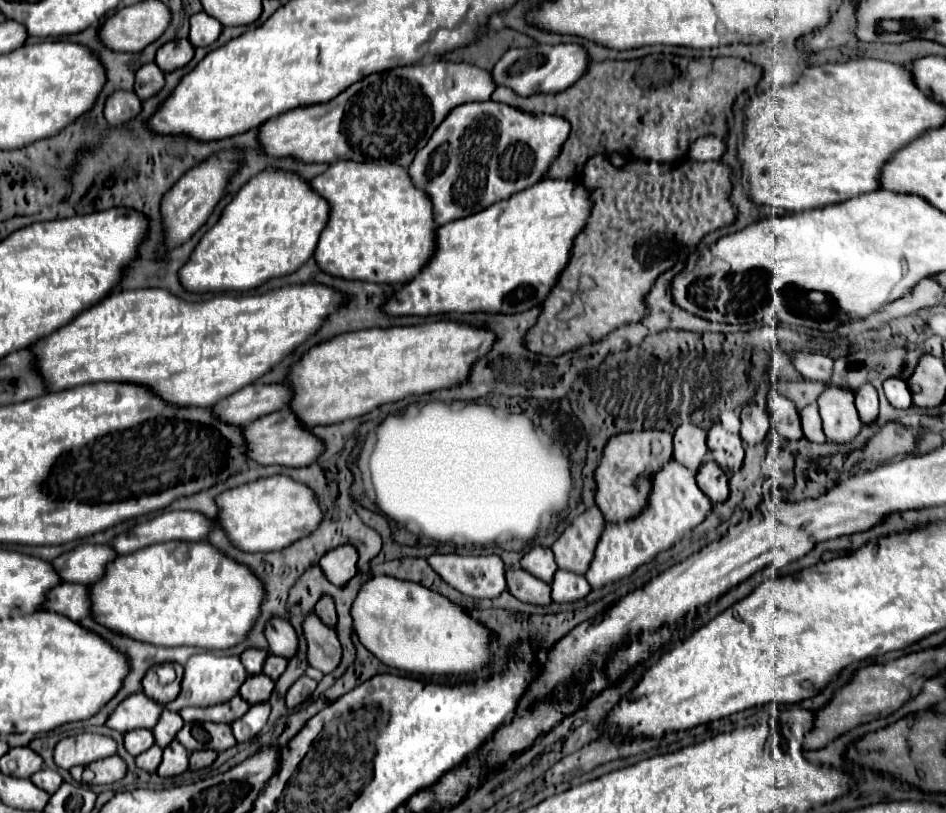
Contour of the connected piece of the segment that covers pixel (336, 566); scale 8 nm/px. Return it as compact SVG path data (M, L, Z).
M337 546L319 560L325 576L335 586L345 586L357 574L357 550L355 546Z

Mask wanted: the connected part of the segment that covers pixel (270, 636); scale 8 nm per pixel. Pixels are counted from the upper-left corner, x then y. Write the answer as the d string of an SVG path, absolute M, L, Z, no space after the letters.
M271 618L267 622L265 640L269 644L269 652L277 656L291 658L297 652L297 634L285 618Z

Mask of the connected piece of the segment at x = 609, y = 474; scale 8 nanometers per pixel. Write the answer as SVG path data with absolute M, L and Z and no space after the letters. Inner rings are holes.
M643 430L643 432L629 432L617 434L617 438L609 438L605 450L601 450L601 458L595 470L595 504L601 508L607 522L621 522L635 514L639 514L649 498L651 492L651 476L671 460L673 442L671 434L665 430ZM659 442L661 452L653 454L651 444Z

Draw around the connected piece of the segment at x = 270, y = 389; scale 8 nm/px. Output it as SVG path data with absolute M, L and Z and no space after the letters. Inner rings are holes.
M249 384L237 394L223 398L221 402L213 404L217 420L225 420L231 426L247 426L249 422L277 412L289 404L291 394L285 384Z

